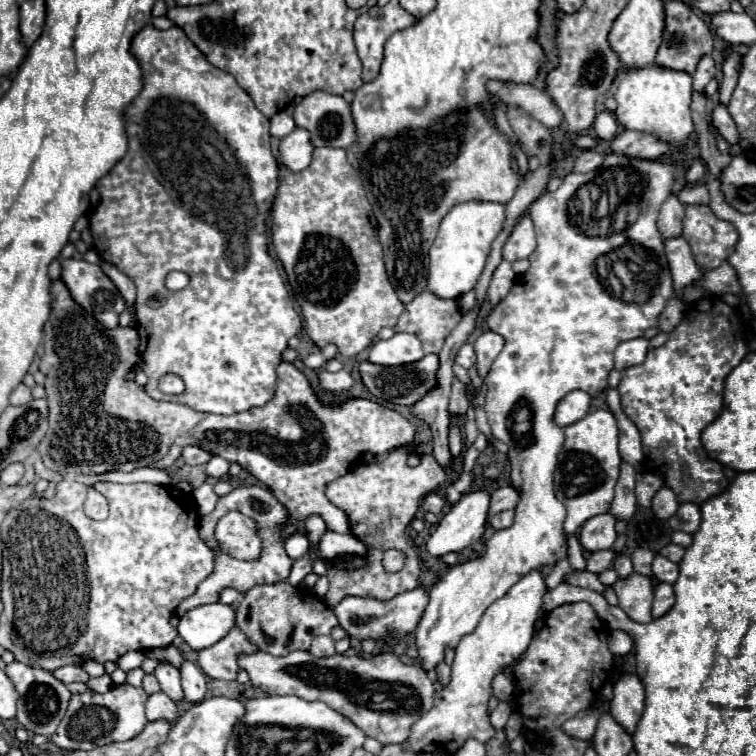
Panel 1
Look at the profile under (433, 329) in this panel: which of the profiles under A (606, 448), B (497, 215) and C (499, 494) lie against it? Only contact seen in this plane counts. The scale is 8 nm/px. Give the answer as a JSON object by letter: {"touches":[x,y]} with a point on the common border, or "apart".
{"A":"apart","B":{"touches":[438,295]},"C":"apart"}

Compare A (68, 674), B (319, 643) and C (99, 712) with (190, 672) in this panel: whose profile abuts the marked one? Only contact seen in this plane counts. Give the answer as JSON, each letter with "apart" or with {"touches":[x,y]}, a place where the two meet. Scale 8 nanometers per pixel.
{"A":"apart","B":"apart","C":"apart"}

